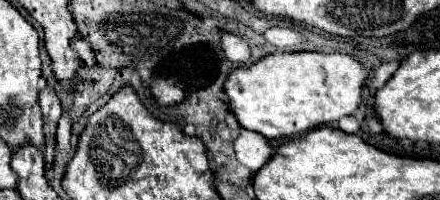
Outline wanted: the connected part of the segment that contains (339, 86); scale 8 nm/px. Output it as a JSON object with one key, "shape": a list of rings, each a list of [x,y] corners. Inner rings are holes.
{"shape":[[[280,52],[280,54],[268,54],[250,66],[234,68],[224,82],[224,92],[228,96],[230,112],[236,116],[242,128],[258,132],[268,140],[276,140],[282,136],[296,138],[318,126],[338,122],[342,116],[350,116],[362,102],[360,90],[366,76],[368,76],[366,68],[348,54]]]}

